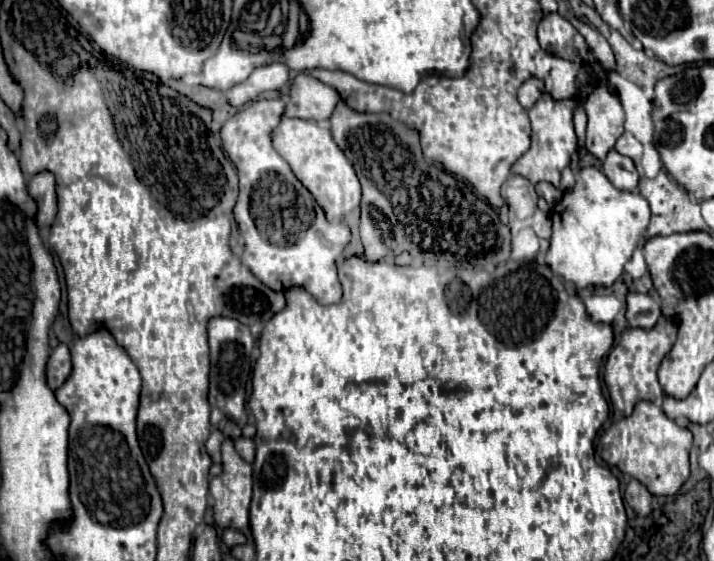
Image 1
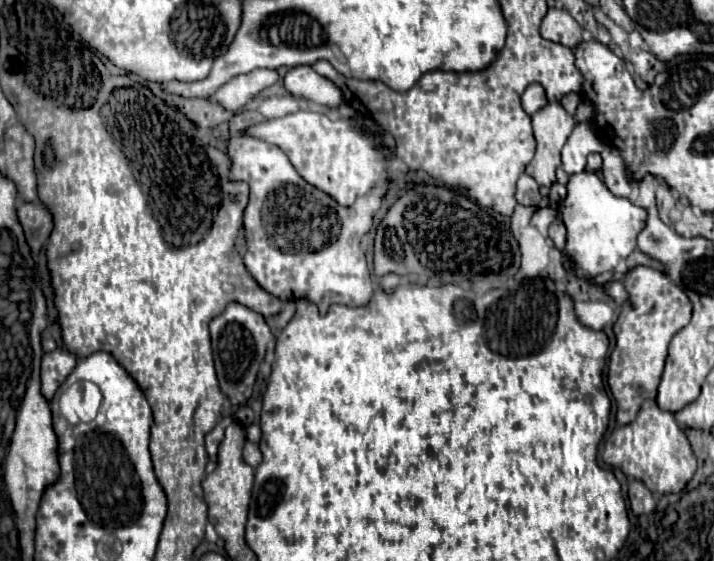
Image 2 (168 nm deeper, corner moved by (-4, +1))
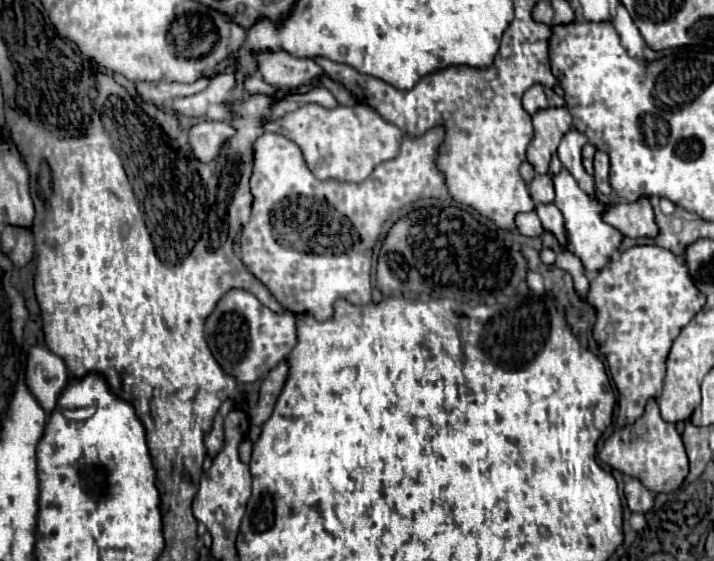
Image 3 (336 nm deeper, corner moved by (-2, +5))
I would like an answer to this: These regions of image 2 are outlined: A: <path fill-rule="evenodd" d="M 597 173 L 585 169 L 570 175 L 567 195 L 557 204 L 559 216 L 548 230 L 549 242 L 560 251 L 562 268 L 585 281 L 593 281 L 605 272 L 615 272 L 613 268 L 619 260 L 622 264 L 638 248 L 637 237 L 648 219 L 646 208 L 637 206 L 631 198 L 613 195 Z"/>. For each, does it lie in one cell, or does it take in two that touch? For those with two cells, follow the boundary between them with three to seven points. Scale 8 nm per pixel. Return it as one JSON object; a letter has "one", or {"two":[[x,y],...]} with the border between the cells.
{"A":{"two":[[559,216],[565,228],[565,241],[560,251]]}}

